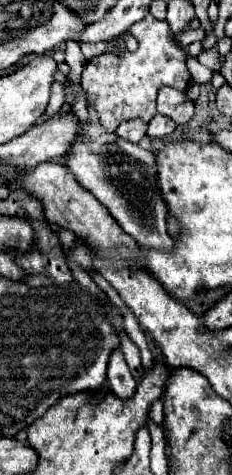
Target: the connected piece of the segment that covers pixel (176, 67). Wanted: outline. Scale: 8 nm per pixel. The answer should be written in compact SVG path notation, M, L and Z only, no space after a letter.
M146 16L132 24L128 30L134 38L138 38L140 48L136 52L128 50L108 50L86 62L82 72L82 88L92 102L94 112L98 114L100 126L106 132L114 132L116 126L124 120L140 118L150 122L156 114L156 94L162 86L174 86L180 92L186 90L190 82L190 72L186 68L184 48L176 42L166 20L156 20L154 16Z

